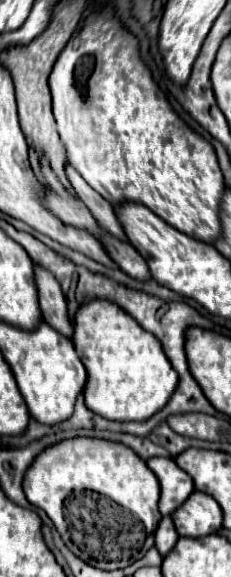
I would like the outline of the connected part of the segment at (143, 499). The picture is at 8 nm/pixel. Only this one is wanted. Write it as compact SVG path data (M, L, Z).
M77 437L47 447L39 455L39 461L35 461L35 465L31 467L31 473L27 473L27 485L23 485L23 491L31 505L43 509L49 515L49 519L57 527L67 547L71 547L71 551L75 549L69 541L67 523L63 517L63 505L65 499L75 491L95 491L99 495L113 499L115 503L129 509L143 521L147 535L153 535L161 521L161 513L157 507L159 503L157 477L151 473L151 469L147 469L147 463L135 455L135 451L131 451L121 443L111 443L103 439Z

